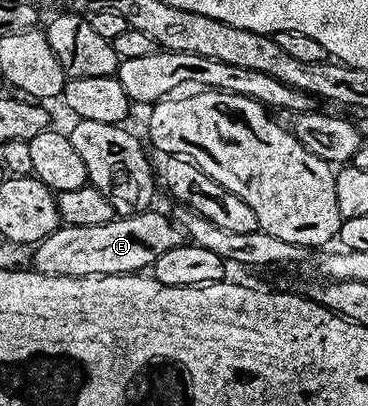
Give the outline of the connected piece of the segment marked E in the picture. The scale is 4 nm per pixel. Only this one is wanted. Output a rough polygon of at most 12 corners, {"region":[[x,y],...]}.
{"region":[[157,210],[61,226],[35,245],[47,276],[140,274],[182,232]]}

